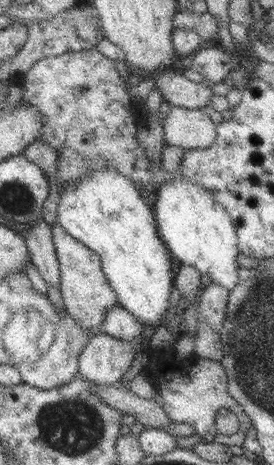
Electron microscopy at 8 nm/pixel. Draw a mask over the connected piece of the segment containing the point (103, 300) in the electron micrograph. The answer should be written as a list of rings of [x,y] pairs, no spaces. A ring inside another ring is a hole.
[[[54,222],[51,228],[60,266],[59,290],[65,309],[87,332],[94,335],[100,332],[98,327],[104,321],[106,310],[119,305],[117,295],[102,271],[99,255],[68,235],[58,222]]]

